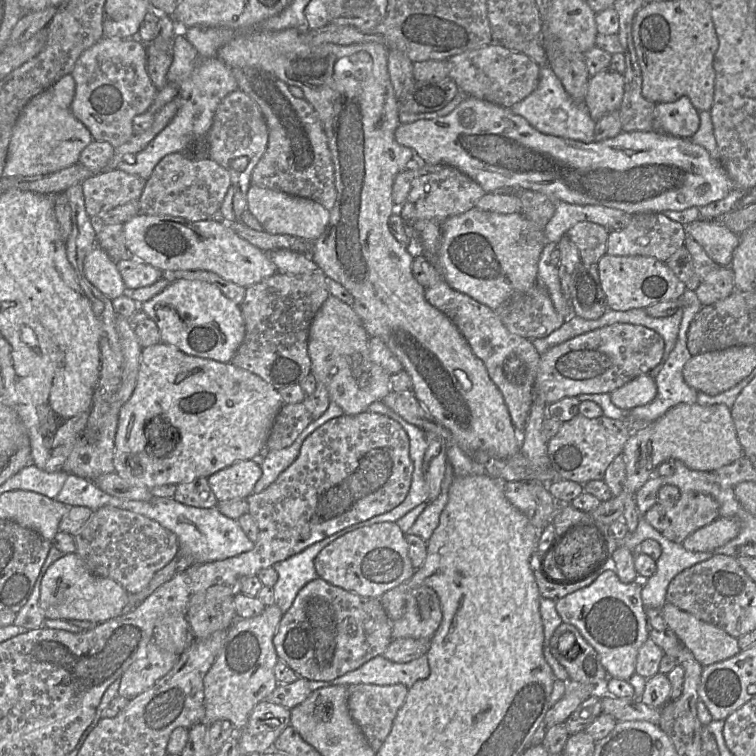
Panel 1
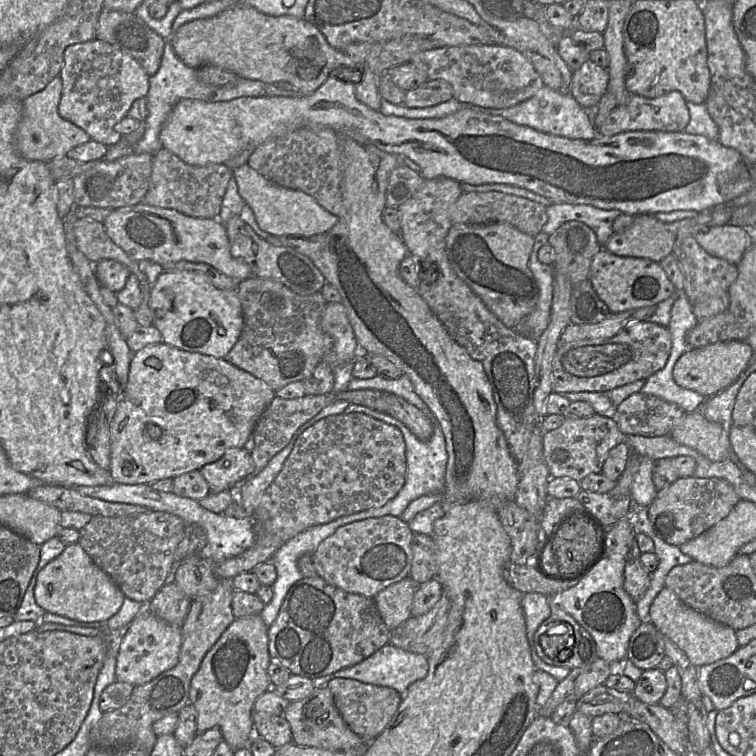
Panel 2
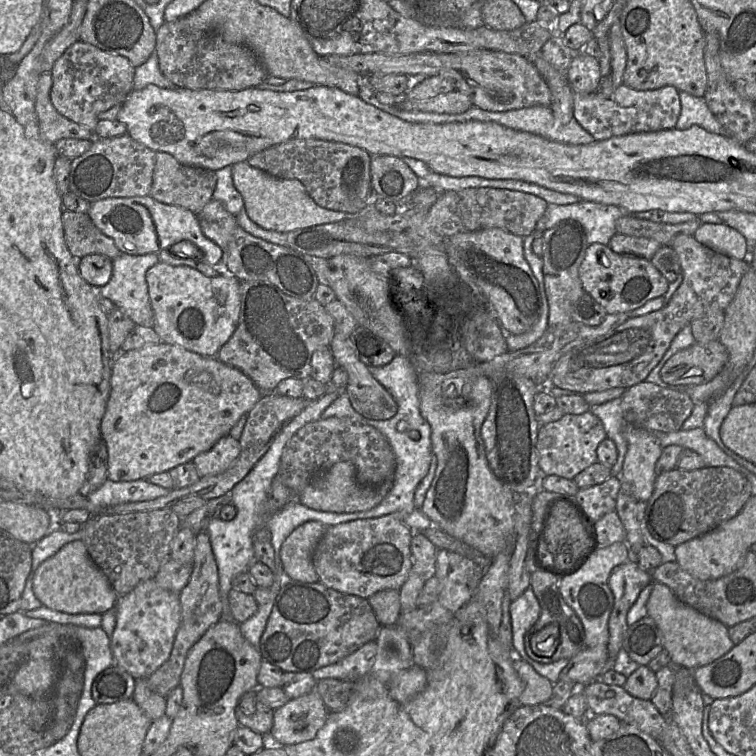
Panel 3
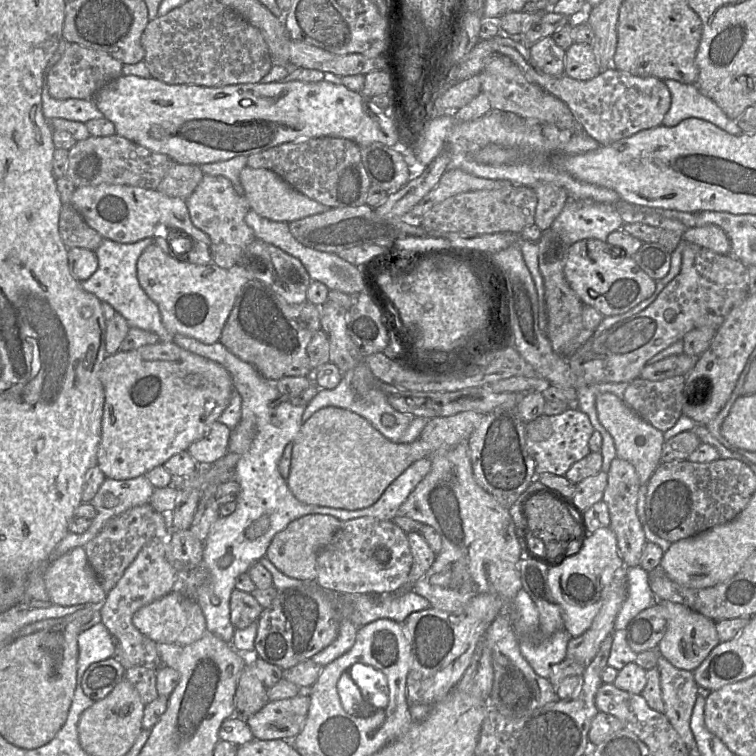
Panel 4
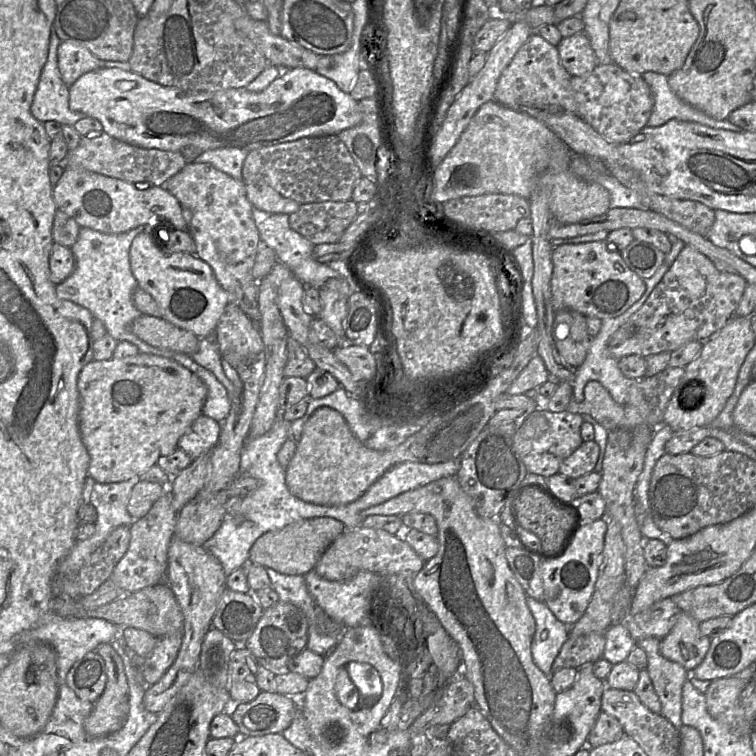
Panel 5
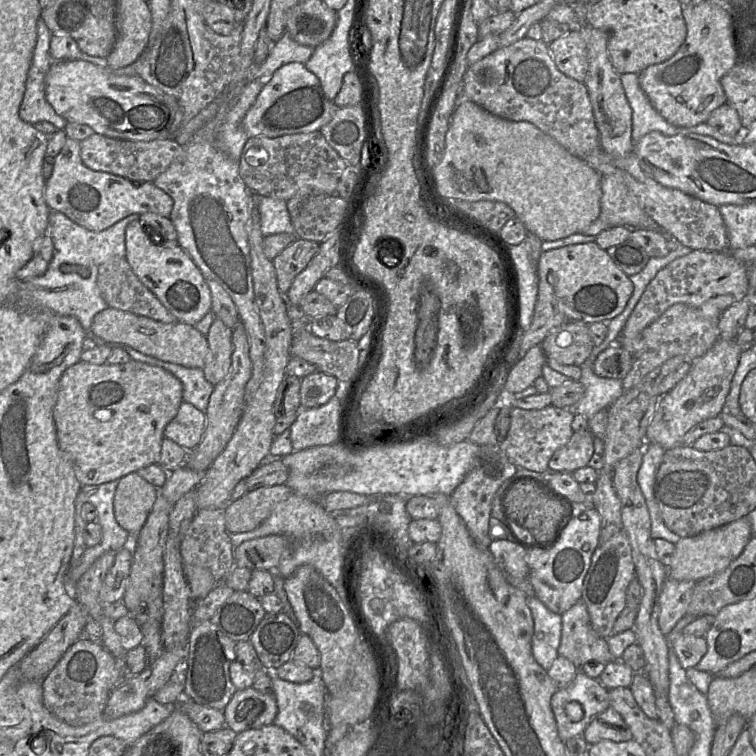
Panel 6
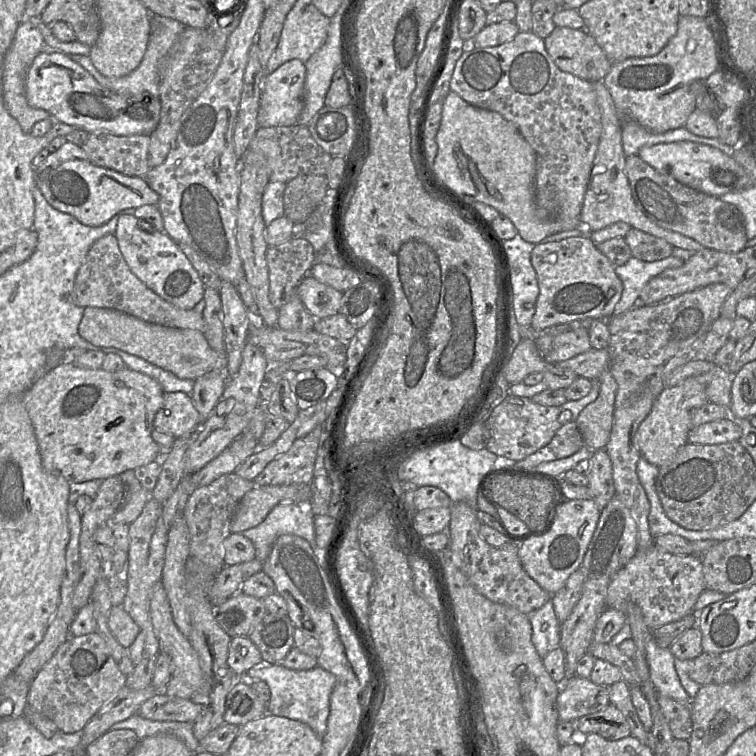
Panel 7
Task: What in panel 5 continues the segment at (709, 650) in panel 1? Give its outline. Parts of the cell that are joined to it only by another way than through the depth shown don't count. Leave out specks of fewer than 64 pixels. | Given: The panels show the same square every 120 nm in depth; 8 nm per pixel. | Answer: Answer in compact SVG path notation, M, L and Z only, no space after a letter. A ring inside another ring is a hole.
M681 612L673 629L661 639L660 652L691 672L702 663L710 644L711 638L700 631L700 622Z

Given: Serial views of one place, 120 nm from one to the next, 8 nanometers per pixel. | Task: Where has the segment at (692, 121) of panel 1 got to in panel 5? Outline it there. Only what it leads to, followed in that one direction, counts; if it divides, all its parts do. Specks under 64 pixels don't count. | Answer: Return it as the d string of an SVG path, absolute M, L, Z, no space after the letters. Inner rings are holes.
M614 63L598 65L590 74L570 80L577 115L607 142L620 145L647 126L653 98L641 75L631 74Z

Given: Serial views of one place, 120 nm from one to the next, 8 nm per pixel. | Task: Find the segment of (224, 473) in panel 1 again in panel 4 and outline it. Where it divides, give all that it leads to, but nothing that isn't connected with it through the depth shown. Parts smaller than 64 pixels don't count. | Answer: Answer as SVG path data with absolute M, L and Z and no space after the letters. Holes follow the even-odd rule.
M214 422L208 434L192 443L187 452L199 466L208 466L226 455L231 431L225 424Z

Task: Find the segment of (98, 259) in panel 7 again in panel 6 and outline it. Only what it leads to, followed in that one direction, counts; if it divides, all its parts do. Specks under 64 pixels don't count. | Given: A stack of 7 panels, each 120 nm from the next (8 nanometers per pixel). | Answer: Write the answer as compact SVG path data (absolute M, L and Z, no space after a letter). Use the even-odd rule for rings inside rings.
M112 257L99 266L97 286L102 298L111 308L145 316L165 324L177 322L177 318L139 280L125 257Z

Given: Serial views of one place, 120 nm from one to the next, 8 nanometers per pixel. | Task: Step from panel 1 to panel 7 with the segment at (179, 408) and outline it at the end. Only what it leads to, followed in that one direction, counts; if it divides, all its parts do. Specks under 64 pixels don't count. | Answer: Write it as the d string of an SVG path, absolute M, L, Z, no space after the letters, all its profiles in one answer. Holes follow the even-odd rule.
M62 363L39 377L23 394L44 468L70 483L105 480L160 460L159 445L152 438L154 418L163 406L164 390L155 379L125 367L108 372Z

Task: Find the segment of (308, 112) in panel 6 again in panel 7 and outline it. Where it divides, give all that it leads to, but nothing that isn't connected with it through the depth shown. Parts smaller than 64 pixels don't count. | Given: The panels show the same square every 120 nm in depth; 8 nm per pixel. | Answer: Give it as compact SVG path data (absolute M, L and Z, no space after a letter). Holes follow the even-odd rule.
M299 59L285 62L263 80L263 92L257 116L259 127L292 126L304 107L305 63Z

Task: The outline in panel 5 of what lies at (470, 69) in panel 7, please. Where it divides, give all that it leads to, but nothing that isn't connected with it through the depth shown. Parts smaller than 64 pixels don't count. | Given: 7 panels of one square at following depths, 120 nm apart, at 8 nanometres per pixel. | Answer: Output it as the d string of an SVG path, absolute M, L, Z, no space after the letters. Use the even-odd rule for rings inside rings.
M533 32L502 72L494 93L494 101L524 113L527 113L527 109L534 108L577 114L575 95L570 85L571 78L560 62L556 46Z

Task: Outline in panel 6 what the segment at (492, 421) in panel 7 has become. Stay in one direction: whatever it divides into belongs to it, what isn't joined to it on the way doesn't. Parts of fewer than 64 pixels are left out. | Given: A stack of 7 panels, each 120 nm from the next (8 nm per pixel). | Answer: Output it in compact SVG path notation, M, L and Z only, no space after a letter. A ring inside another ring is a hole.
M553 405L538 410L526 410L513 406L510 411L510 427L498 446L517 467L535 472L546 472L549 460L556 450L568 443L574 431L571 427L574 414L566 408Z

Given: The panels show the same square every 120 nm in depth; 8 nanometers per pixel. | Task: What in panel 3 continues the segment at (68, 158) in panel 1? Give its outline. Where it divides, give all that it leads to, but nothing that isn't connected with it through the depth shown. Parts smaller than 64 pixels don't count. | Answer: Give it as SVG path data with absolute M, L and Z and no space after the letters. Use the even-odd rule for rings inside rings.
M46 72L41 74L37 87L35 109L43 138L52 144L63 138L93 140L92 131L67 119L55 109L50 98L52 82L51 73Z

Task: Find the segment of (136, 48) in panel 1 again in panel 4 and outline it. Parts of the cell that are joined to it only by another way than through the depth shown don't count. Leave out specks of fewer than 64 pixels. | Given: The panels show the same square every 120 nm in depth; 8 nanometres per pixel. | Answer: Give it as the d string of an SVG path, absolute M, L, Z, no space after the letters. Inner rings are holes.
M68 43L61 59L46 75L49 94L55 99L92 100L94 95L107 83L123 75L123 63L107 53Z

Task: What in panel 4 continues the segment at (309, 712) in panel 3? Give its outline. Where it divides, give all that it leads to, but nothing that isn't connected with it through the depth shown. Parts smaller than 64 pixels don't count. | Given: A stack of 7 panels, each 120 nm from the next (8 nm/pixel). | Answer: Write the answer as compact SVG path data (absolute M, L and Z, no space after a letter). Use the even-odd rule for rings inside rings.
M307 692L289 699L269 701L259 712L246 719L257 740L283 739L292 741L304 728L310 706Z

